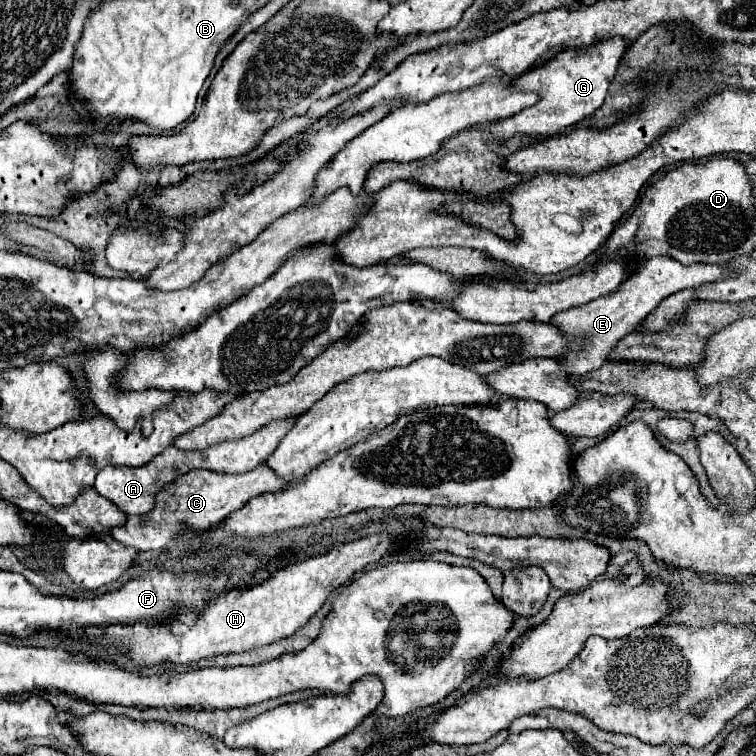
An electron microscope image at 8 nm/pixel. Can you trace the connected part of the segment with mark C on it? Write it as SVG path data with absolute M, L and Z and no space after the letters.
M260 464L256 470L246 474L214 474L210 470L190 470L188 474L182 474L176 482L166 486L162 492L158 492L156 506L146 516L128 516L128 522L120 528L114 528L110 536L124 544L134 546L140 552L162 552L170 546L170 542L180 534L180 528L190 530L208 530L212 526L218 526L224 522L232 512L240 510L250 498L266 492L278 492L284 488L286 482L278 478L266 464Z

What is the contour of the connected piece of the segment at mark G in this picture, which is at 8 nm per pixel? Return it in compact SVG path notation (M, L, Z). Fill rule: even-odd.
M614 36L604 42L596 42L592 46L586 46L582 50L568 48L558 54L558 58L552 58L546 62L546 66L538 66L538 70L530 70L522 74L522 78L512 80L512 86L522 92L538 92L540 100L512 116L510 120L500 120L494 124L488 124L486 128L498 138L498 140L508 140L514 134L534 134L534 136L544 136L544 134L554 134L562 132L564 128L592 116L604 102L604 96L608 92L610 80L616 74L618 62L622 54L626 52L630 44L626 38Z

